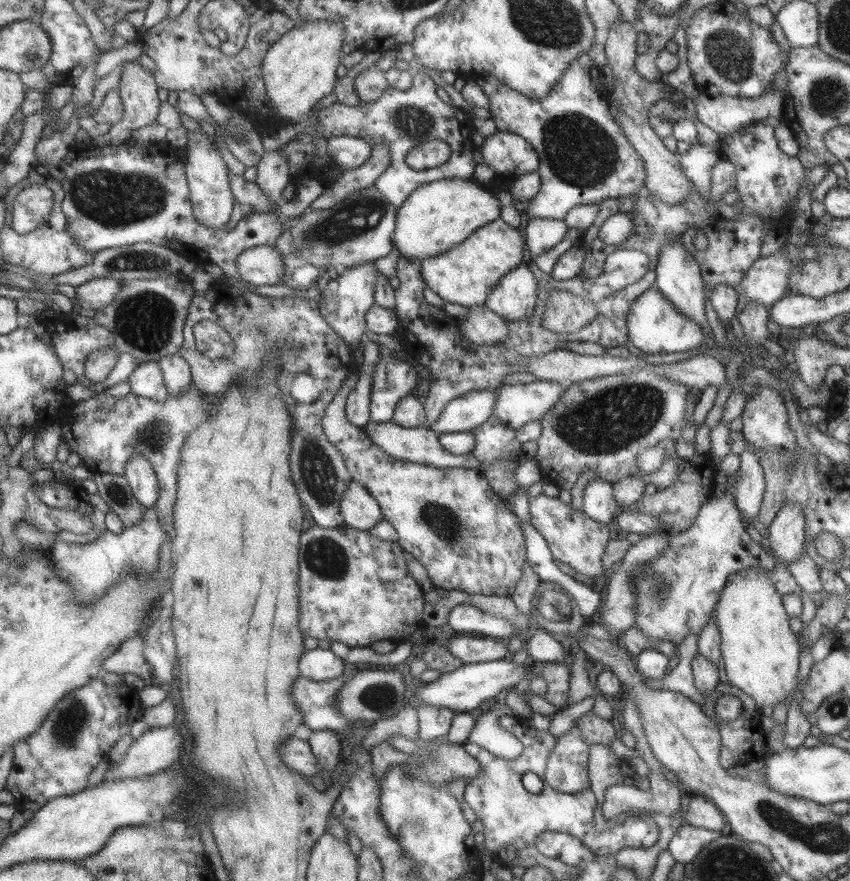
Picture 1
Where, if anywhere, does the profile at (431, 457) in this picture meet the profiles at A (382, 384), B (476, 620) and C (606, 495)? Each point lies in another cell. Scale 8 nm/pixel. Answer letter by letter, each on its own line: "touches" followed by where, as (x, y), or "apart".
A: touches (379, 422)
B: apart
C: apart

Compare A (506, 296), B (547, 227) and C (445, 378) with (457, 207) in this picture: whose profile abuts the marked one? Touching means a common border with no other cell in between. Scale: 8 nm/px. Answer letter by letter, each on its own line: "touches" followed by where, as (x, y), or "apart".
A: apart
B: apart
C: touches (408, 259)

